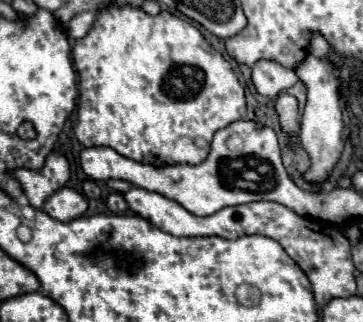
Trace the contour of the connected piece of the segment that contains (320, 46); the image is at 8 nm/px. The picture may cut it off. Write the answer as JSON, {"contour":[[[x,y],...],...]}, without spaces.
{"contour":[[[312,33],[312,39],[310,39],[310,45],[308,45],[308,51],[316,57],[326,57],[330,47],[328,47],[328,41],[320,35],[320,33]]]}

